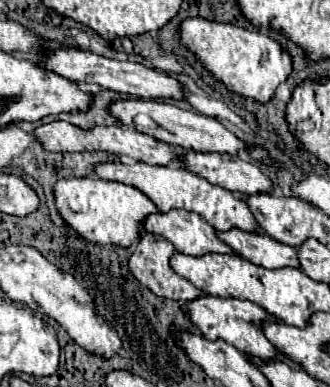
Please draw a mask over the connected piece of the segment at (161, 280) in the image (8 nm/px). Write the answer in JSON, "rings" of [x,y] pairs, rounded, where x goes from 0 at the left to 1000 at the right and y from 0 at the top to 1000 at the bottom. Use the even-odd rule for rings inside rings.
{"rings":[[[436,605],[430,620],[406,636],[406,656],[394,661],[394,698],[406,708],[406,718],[448,739],[473,765],[491,765],[491,770],[509,770],[509,775],[539,775],[539,780],[576,780],[576,775],[594,775],[600,765],[618,765],[600,744],[588,744],[588,734],[576,734],[564,718],[539,713],[521,693],[515,693],[515,661],[527,661],[533,641],[491,610],[479,605]]]}

